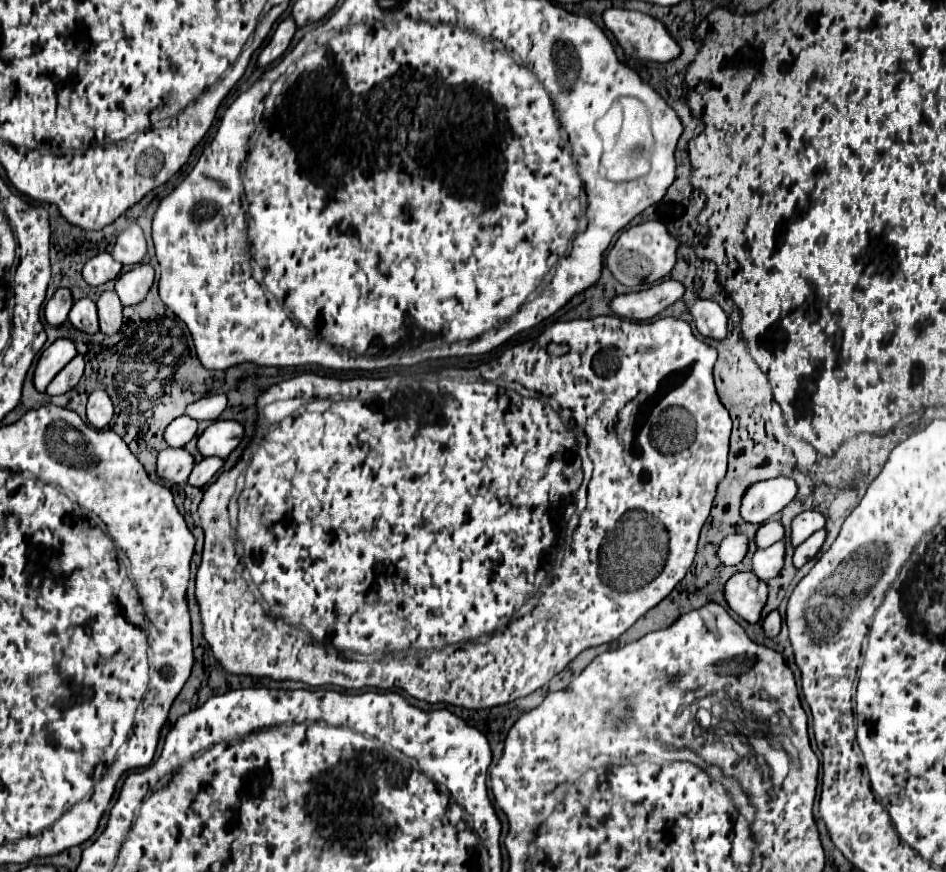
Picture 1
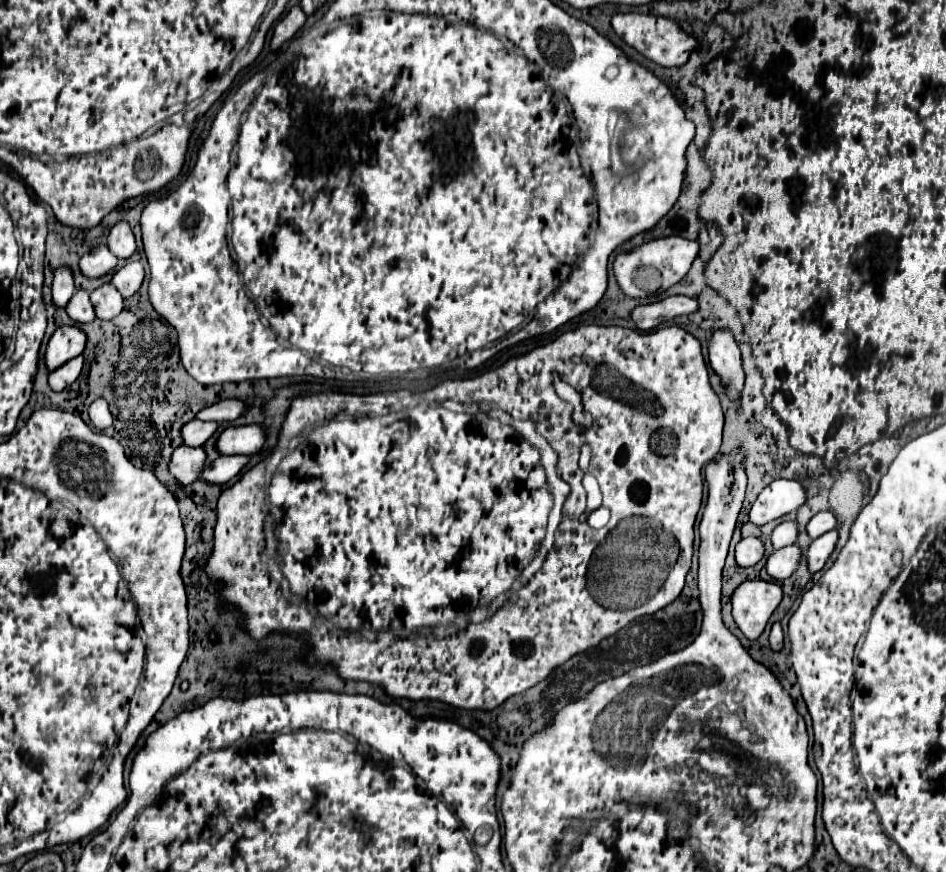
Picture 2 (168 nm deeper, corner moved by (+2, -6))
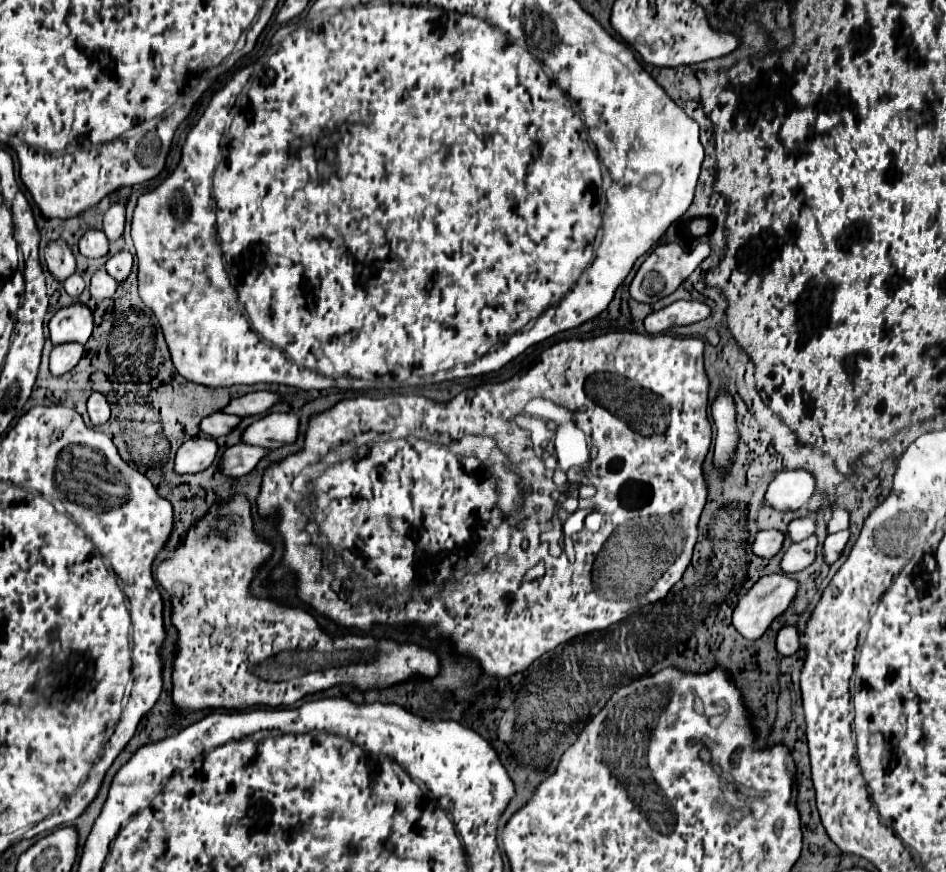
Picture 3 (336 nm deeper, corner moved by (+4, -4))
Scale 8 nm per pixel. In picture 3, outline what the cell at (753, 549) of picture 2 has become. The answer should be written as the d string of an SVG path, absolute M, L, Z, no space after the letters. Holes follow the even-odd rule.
M774 529L758 531L754 541L750 543L750 549L752 549L754 555L770 559L770 557L774 557L780 551L782 541L784 541L784 533L780 533L780 531L774 531Z

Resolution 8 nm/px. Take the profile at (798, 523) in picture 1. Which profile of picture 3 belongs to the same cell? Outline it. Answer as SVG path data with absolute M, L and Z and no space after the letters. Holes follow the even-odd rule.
M832 509L832 517L826 519L826 531L828 533L838 533L848 529L848 511L844 509Z

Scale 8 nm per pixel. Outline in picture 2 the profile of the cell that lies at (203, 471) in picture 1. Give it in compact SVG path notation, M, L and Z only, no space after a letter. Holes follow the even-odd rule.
M220 455L212 465L208 465L202 473L202 477L208 481L208 483L216 483L216 485L222 485L222 483L228 483L230 479L234 479L242 467L250 461L248 455L242 455L242 457L232 457L232 455Z

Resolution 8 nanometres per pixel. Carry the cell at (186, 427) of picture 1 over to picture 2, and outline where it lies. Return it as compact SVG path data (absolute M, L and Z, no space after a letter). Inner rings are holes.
M194 419L188 425L184 425L184 429L182 429L184 443L186 445L204 445L216 433L218 427L220 427L218 421L200 421L200 419Z

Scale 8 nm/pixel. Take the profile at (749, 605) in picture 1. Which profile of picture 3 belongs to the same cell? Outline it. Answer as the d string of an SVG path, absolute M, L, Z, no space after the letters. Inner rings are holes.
M784 573L766 575L734 607L732 623L746 639L758 639L768 625L786 611L796 595L798 583Z

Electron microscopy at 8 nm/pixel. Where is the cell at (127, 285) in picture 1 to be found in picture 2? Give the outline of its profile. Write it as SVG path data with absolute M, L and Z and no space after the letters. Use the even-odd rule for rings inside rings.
M126 261L112 275L112 283L114 283L114 287L120 291L120 295L124 299L132 297L140 289L142 279L144 279L144 267L138 261Z

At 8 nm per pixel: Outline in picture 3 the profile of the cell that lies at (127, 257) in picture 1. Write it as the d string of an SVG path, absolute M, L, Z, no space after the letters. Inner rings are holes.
M116 203L104 215L104 233L106 233L108 241L118 241L122 237L122 233L124 233L124 225L126 225L124 205Z

